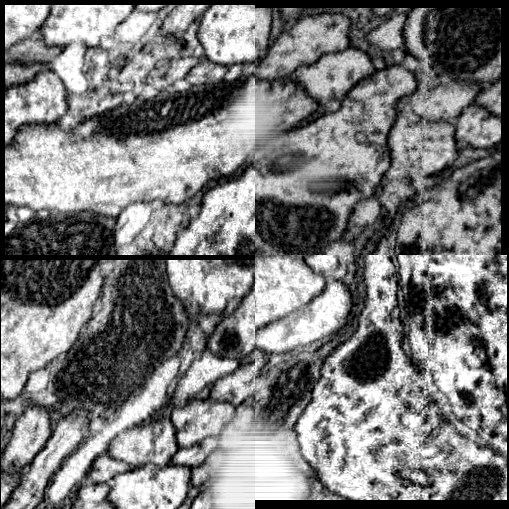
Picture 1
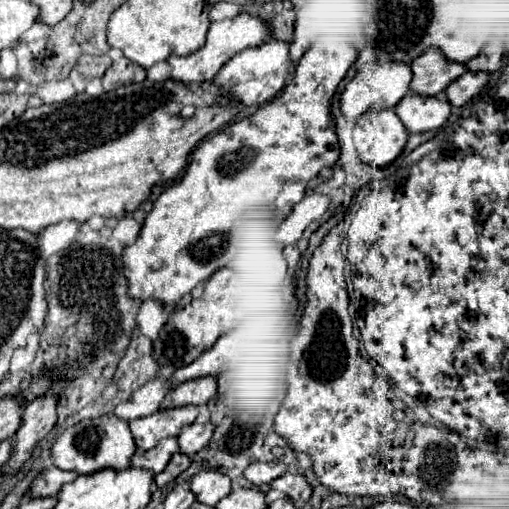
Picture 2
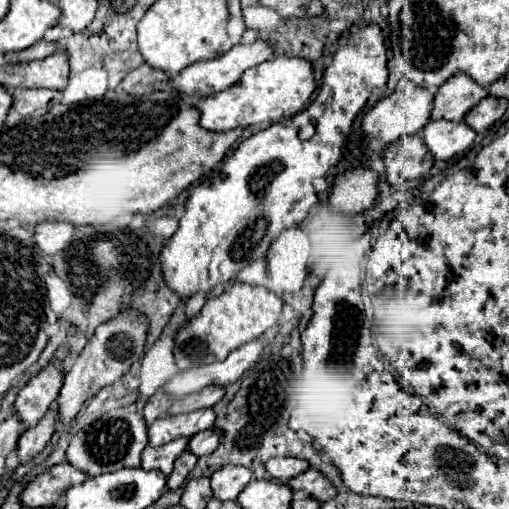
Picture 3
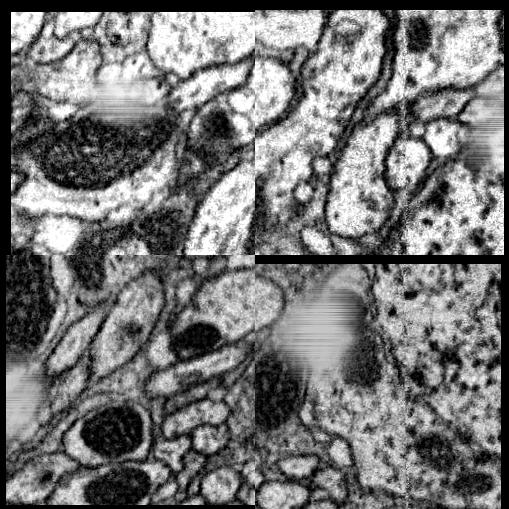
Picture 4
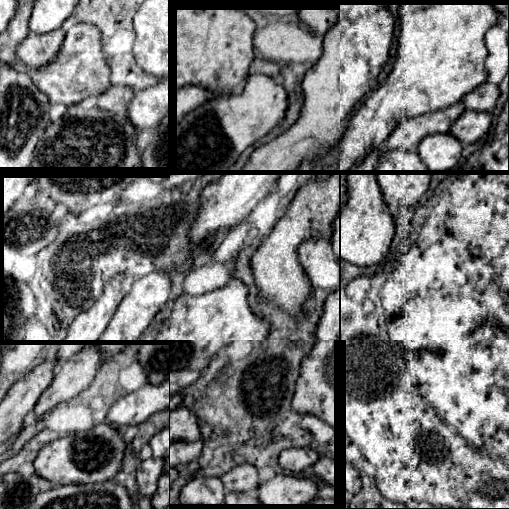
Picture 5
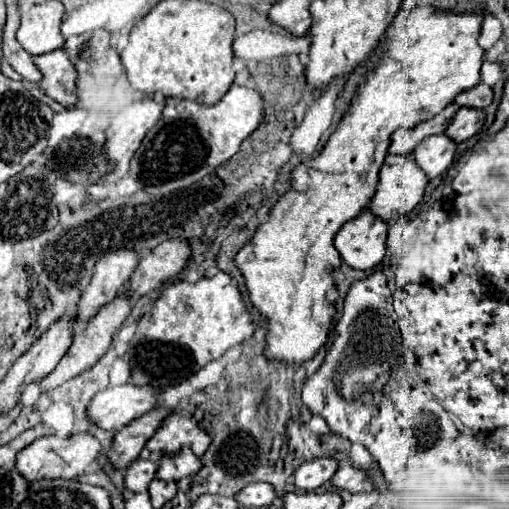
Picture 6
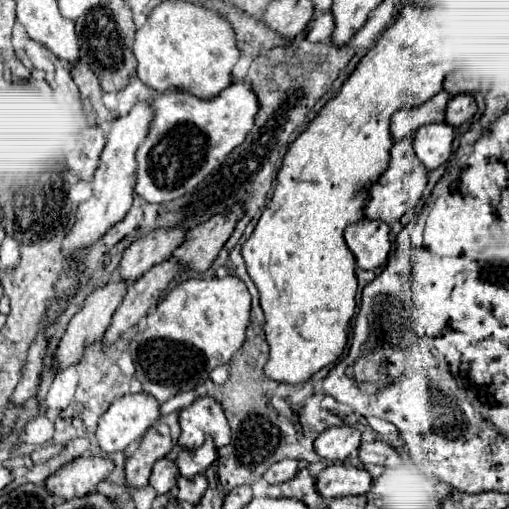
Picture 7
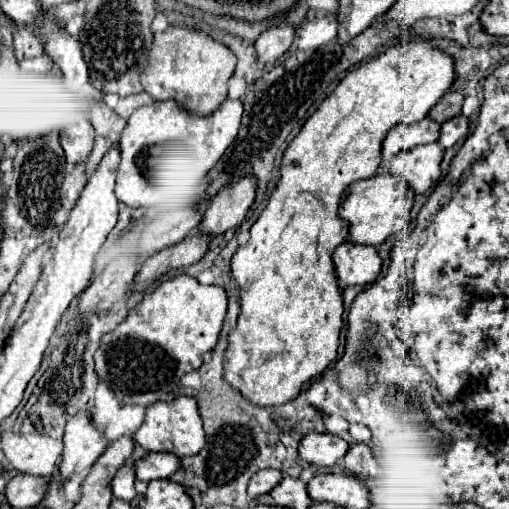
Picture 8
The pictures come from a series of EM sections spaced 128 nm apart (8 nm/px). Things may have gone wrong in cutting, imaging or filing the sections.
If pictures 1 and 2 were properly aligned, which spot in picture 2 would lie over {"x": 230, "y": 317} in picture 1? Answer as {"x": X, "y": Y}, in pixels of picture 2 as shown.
{"x": 184, "y": 321}

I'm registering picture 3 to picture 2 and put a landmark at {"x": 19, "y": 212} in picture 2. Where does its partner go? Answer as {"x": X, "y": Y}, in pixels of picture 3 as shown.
{"x": 37, "y": 208}

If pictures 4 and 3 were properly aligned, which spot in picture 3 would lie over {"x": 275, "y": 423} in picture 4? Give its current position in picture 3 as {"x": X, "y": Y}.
{"x": 270, "y": 421}

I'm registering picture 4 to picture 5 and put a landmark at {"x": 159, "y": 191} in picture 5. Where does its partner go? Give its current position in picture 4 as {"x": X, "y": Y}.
{"x": 171, "y": 185}

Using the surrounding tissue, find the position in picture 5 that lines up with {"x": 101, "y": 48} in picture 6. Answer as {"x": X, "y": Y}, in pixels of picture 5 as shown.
{"x": 105, "y": 35}

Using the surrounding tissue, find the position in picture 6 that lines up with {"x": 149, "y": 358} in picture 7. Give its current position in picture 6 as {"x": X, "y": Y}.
{"x": 128, "y": 357}

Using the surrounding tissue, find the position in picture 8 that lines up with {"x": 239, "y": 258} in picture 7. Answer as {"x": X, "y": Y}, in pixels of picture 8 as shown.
{"x": 225, "y": 262}

